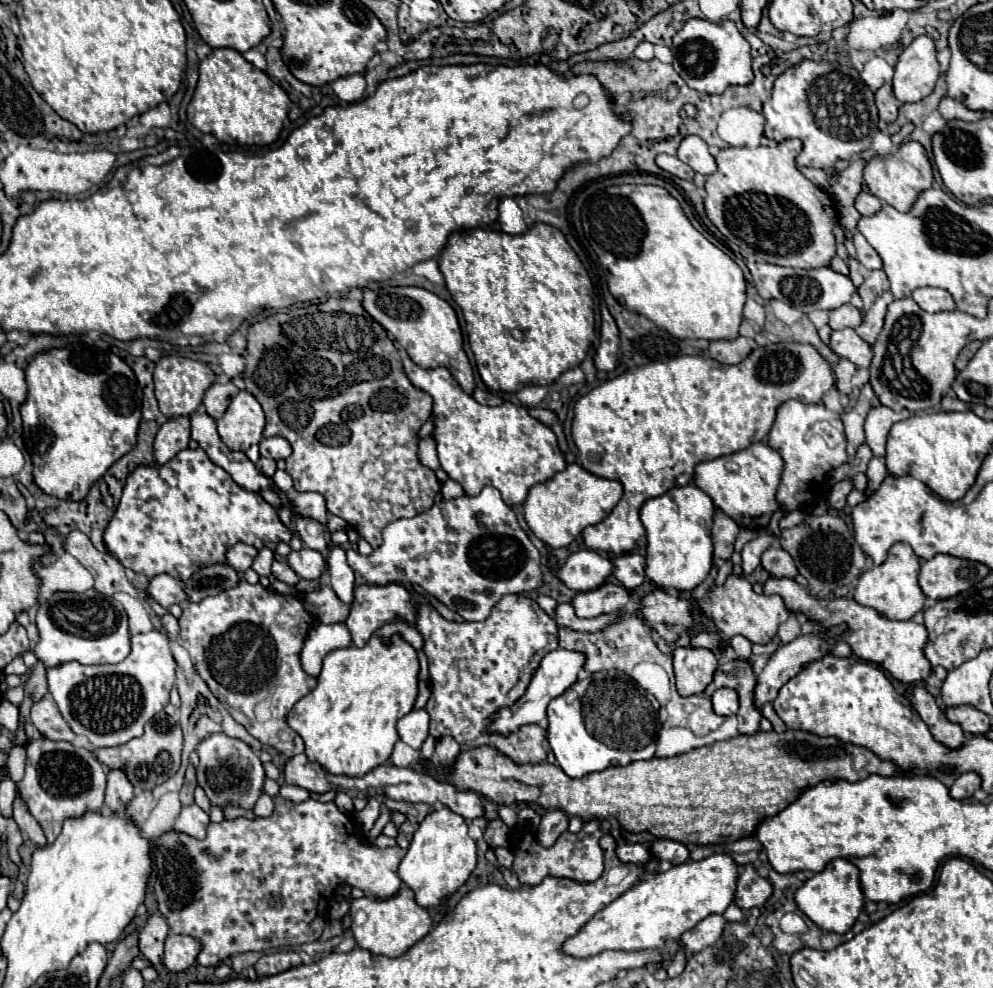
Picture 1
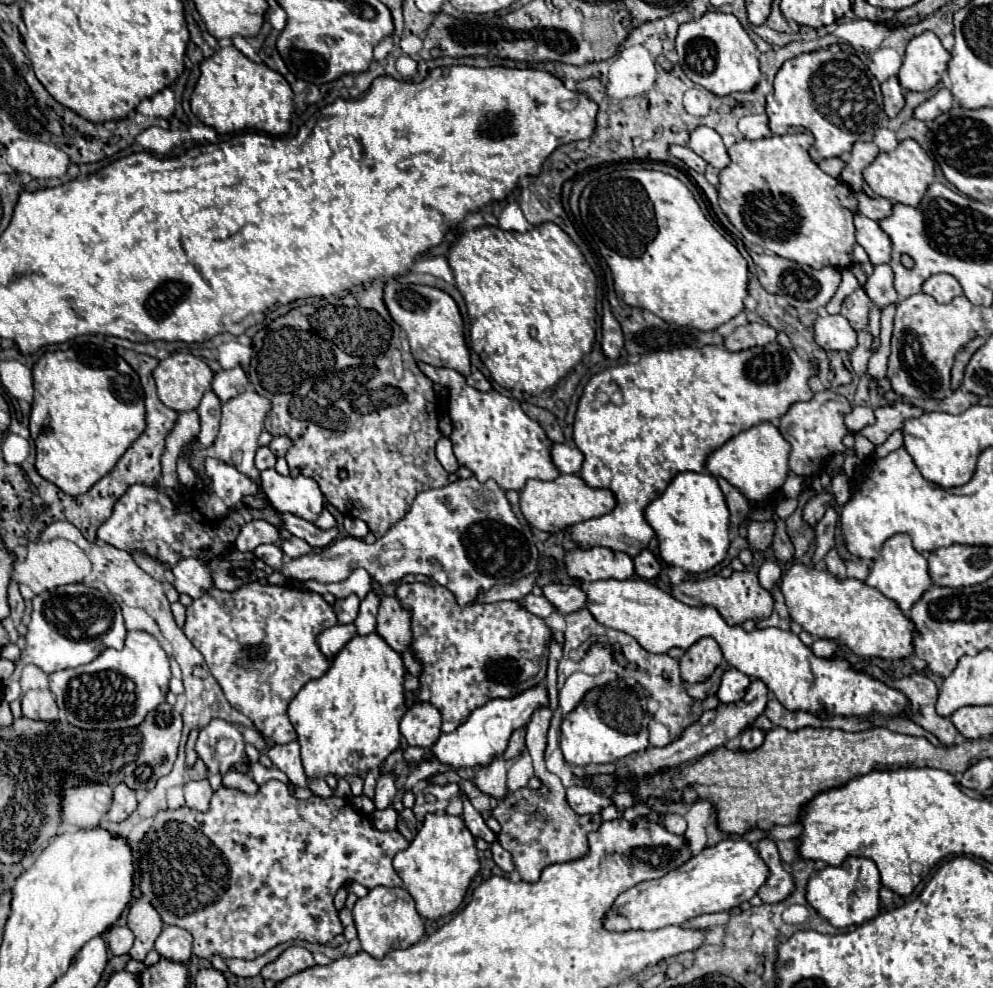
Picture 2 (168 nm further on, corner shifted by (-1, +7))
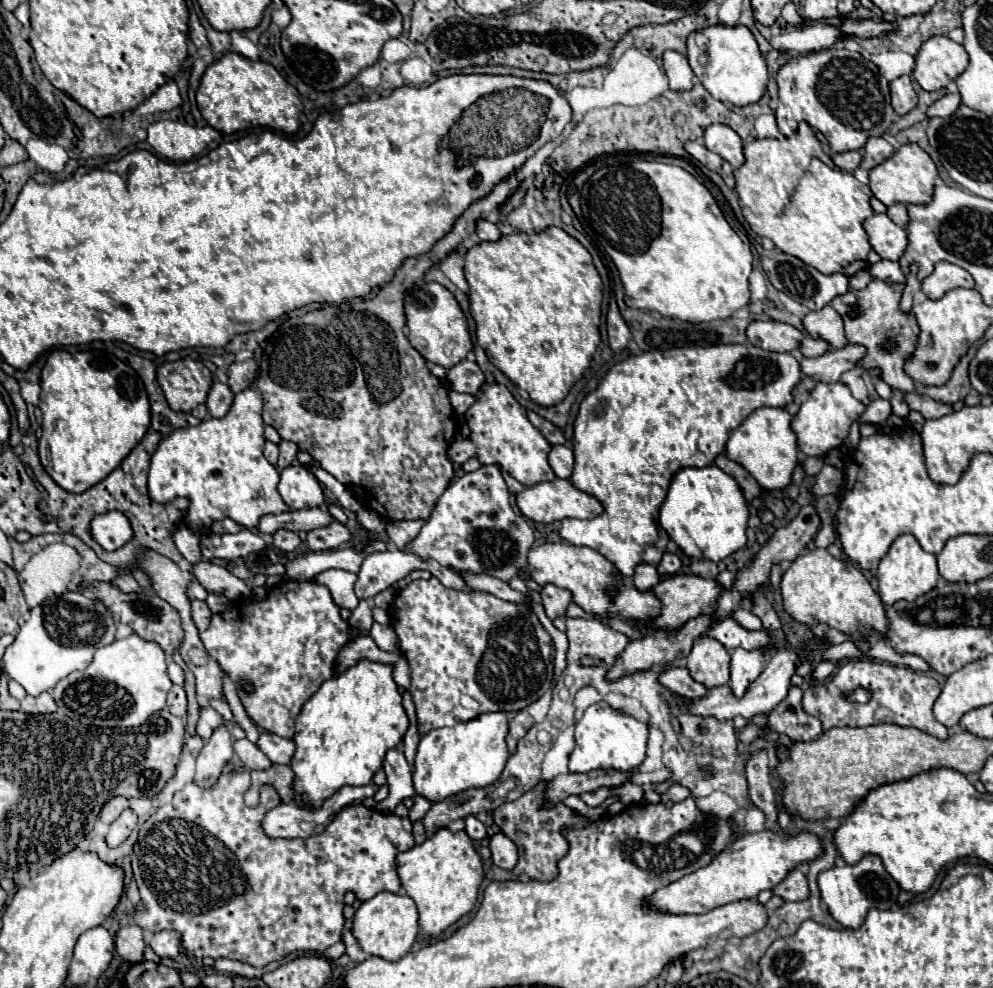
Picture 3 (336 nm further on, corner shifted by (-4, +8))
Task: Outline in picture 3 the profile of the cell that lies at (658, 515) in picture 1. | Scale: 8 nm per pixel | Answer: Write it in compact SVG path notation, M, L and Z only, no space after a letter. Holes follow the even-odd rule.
M718 466L682 468L672 478L658 520L670 540L674 540L688 558L720 562L746 544L748 504L736 480L724 474Z

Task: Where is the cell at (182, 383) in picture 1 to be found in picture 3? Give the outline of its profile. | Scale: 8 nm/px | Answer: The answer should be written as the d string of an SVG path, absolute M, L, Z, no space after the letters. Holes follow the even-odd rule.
M166 362L158 368L156 380L172 410L190 412L206 402L212 386L212 372L202 362Z

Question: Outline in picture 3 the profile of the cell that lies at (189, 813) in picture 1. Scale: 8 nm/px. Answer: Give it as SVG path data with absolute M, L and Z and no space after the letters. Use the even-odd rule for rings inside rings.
M224 726L212 734L212 738L204 744L202 752L196 758L196 774L194 782L202 788L214 788L222 768L230 762L232 750L232 736L230 728Z

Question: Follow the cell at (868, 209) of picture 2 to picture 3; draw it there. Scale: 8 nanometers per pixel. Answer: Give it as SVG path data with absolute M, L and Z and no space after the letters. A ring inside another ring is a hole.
M892 204L892 206L888 206L886 214L888 214L888 218L896 226L906 226L906 222L908 222L908 214L906 214L906 206L904 204Z

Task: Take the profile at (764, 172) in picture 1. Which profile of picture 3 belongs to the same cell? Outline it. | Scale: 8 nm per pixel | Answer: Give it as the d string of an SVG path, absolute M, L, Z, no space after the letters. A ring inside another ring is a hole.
M800 122L792 138L778 138L779 135L778 130L778 136L774 140L743 140L746 162L734 170L740 208L752 232L762 238L770 238L778 250L800 258L804 264L814 266L822 274L840 272L844 276L852 276L858 270L868 268L868 252L872 250L872 246L862 228L862 220L874 214L874 210L870 208L870 188L860 184L852 174L832 166L830 156L824 154L808 123Z

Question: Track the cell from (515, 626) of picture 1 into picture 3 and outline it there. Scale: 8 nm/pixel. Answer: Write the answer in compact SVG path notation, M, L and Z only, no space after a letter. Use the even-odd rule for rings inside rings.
M434 576L410 582L400 590L394 604L394 630L398 628L400 650L410 664L410 694L416 704L420 734L472 720L482 712L524 710L550 690L554 678L554 644L530 608L504 602L486 592L456 592L442 586ZM466 696L476 702L462 702Z

